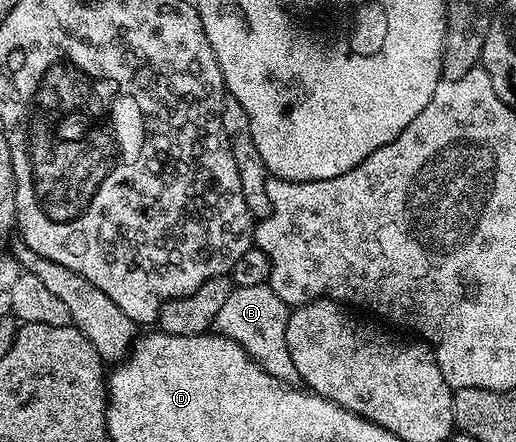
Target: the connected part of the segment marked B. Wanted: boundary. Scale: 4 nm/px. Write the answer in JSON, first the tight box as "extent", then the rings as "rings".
{"extent":[214,283,296,382],"rings":[[[270,283],[261,286],[232,287],[225,306],[217,313],[214,331],[220,336],[237,342],[255,361],[273,378],[288,382],[296,379],[293,358],[289,358],[289,350],[285,342],[285,326],[289,315],[289,306],[273,294]]]}

